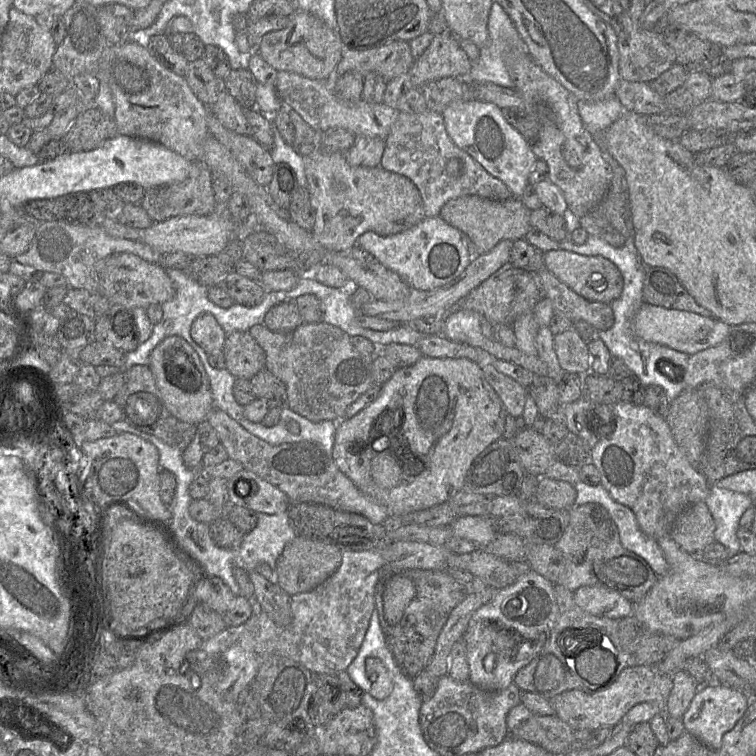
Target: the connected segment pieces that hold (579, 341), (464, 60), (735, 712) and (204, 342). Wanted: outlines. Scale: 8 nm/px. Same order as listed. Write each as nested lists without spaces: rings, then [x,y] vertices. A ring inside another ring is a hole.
[[[574,326],[553,335],[554,350],[561,368],[566,373],[586,375],[590,373],[590,354],[585,342]]]
[[[451,31],[435,35],[409,71],[412,88],[418,89],[427,82],[446,77],[463,78],[469,74],[471,66],[460,40]]]
[[[720,683],[700,685],[683,716],[682,721],[685,730],[707,747],[718,750],[722,745],[724,734],[732,729],[744,715],[749,706],[749,702],[749,697],[735,688]]]
[[[203,313],[197,316],[191,325],[190,334],[207,355],[223,351],[227,334],[213,315]]]

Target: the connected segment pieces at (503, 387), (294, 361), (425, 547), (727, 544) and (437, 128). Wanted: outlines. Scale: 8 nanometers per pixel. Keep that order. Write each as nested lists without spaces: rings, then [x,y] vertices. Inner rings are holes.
[[[492,363],[480,366],[487,382],[502,401],[506,413],[514,418],[522,416],[528,389],[511,377],[499,372]]]
[[[305,323],[290,332],[273,332],[264,324],[249,329],[266,356],[266,369],[286,387],[286,406],[311,422],[340,421],[346,409],[374,385],[374,356],[365,356],[352,345],[351,337],[330,324]]]
[[[414,541],[393,542],[381,549],[370,551],[344,550],[340,566],[323,583],[311,591],[291,596],[293,620],[290,625],[277,626],[262,609],[253,606],[253,614],[245,623],[227,627],[219,634],[203,640],[198,649],[188,653],[185,665],[187,668],[190,665],[194,674],[200,679],[205,679],[213,688],[233,702],[237,702],[241,691],[251,684],[262,660],[267,655],[275,654],[290,658],[312,673],[337,675],[347,669],[358,653],[375,608],[375,586],[385,569],[446,571],[450,554],[451,551],[446,545]]]
[[[711,484],[705,503],[715,521],[715,540],[722,544],[731,556],[739,553],[739,521],[744,512],[754,505],[754,498]]]
[[[430,110],[421,114],[399,113],[385,140],[380,166],[408,178],[418,188],[427,217],[440,216],[444,204],[463,196],[479,196],[492,201],[505,201],[512,197],[501,180],[489,174],[453,143],[442,115]]]

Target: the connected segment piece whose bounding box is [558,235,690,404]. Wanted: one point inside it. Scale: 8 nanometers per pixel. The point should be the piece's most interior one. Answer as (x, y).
(652, 364)

